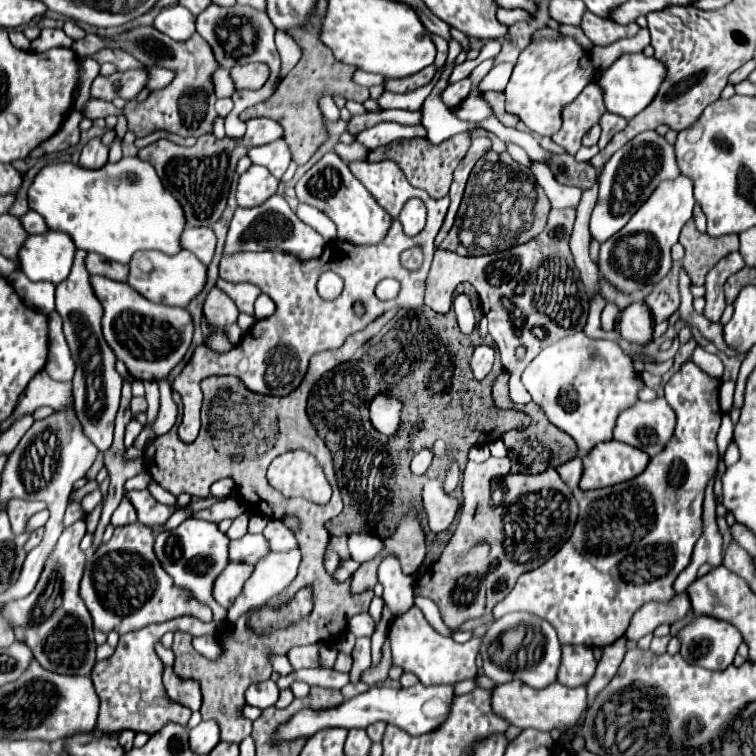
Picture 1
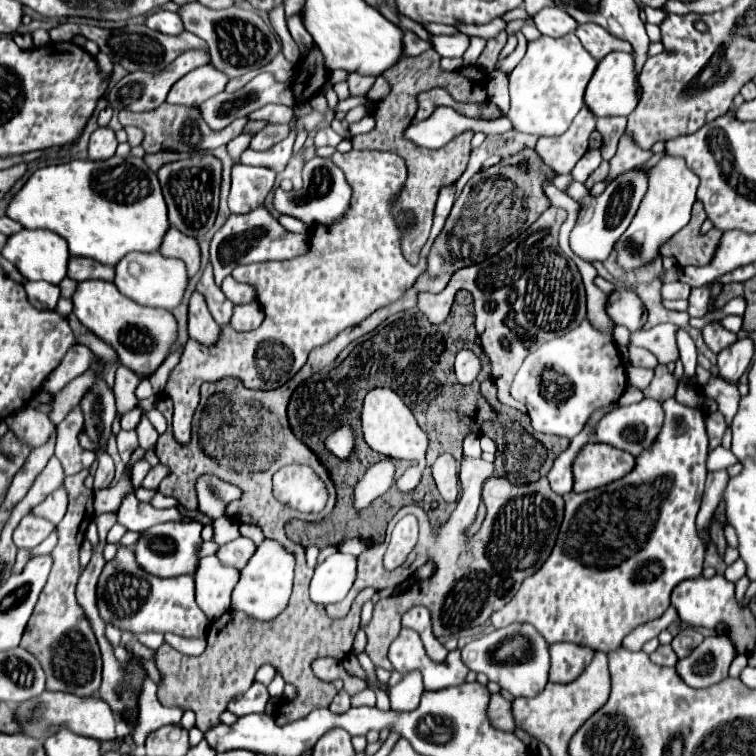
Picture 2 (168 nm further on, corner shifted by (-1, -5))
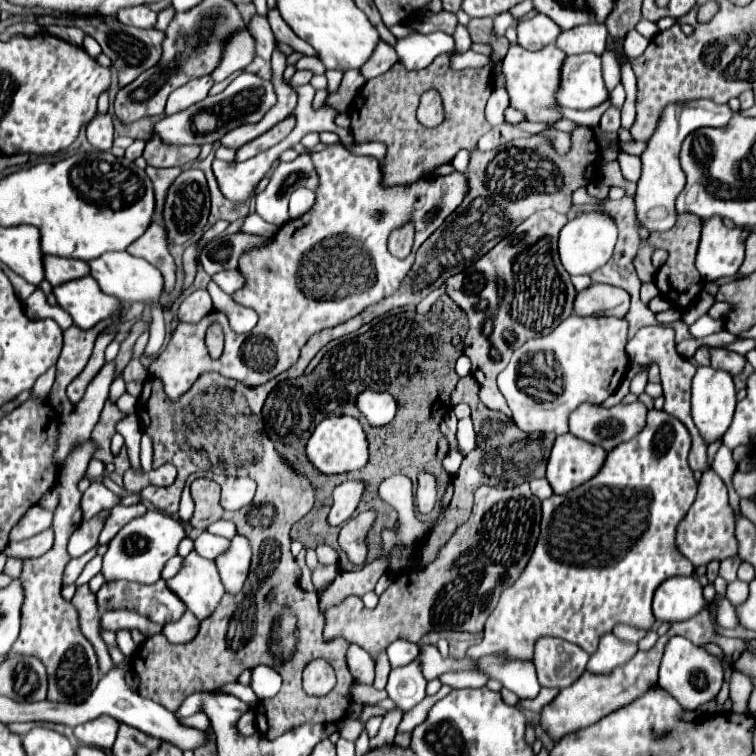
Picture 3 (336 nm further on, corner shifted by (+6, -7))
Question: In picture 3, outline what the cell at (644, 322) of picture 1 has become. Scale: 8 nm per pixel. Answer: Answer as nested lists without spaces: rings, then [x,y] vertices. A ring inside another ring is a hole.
[[[592,284],[586,290],[576,294],[574,314],[578,316],[608,316],[618,308],[616,316],[624,316],[630,306],[630,296],[626,290],[608,286],[608,284]]]

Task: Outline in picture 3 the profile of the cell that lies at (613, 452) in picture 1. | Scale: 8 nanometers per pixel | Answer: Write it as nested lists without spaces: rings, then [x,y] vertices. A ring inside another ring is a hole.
[[[572,434],[556,436],[548,458],[546,478],[554,494],[566,494],[598,474],[606,458],[604,448],[592,446]]]

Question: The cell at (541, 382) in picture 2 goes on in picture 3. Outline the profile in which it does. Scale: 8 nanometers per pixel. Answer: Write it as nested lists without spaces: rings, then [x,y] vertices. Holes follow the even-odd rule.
[[[568,316],[568,320],[564,320],[560,326],[556,326],[550,334],[546,336],[538,336],[538,338],[532,338],[532,340],[526,340],[518,350],[514,350],[512,358],[510,358],[510,364],[498,374],[498,388],[500,392],[504,394],[510,410],[512,410],[512,420],[516,422],[516,426],[524,432],[556,432],[556,434],[564,434],[568,432],[568,416],[570,412],[574,412],[580,404],[584,402],[592,402],[592,404],[602,404],[610,394],[614,394],[618,390],[618,386],[622,384],[622,380],[626,378],[626,372],[630,368],[630,360],[624,352],[626,348],[626,342],[628,342],[628,322],[622,320],[622,318],[580,318],[580,316]]]

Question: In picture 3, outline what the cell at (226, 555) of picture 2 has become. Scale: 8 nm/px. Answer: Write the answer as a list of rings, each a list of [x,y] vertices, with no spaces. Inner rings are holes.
[[[202,532],[196,540],[194,540],[194,552],[198,552],[204,558],[214,560],[218,554],[222,554],[228,548],[228,540],[222,536],[214,536],[210,532]]]

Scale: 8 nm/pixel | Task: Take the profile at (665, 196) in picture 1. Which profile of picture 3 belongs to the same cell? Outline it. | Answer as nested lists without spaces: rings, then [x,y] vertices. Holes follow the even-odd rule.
[[[690,100],[688,104],[668,104],[668,108],[660,116],[660,124],[656,126],[656,132],[650,136],[646,142],[646,148],[640,156],[642,160],[642,176],[638,180],[638,190],[636,190],[636,216],[638,222],[648,228],[650,232],[664,232],[670,230],[676,222],[676,196],[682,192],[686,184],[686,176],[680,168],[678,154],[684,138],[704,126],[710,128],[720,128],[728,124],[728,120],[734,116],[734,112],[722,104],[712,104],[710,100]]]

